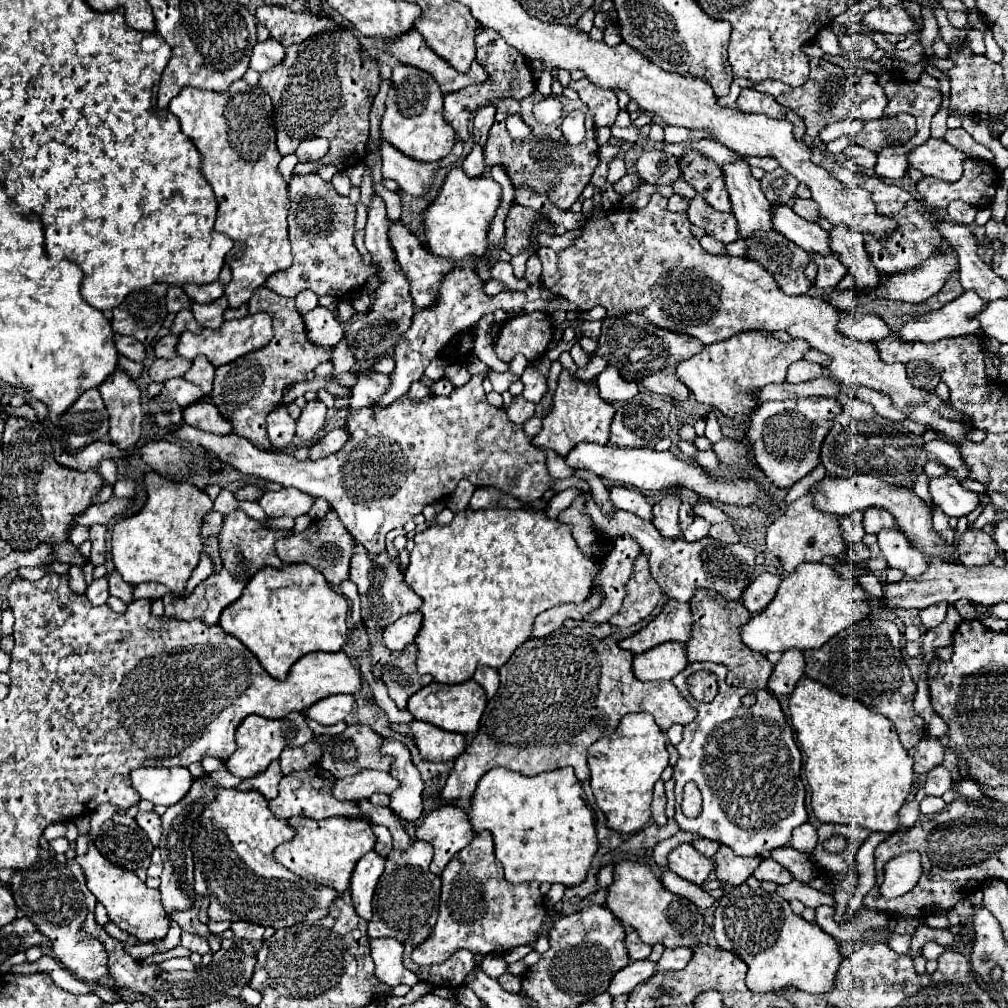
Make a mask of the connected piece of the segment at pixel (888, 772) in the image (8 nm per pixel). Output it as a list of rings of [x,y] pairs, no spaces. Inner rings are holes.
[[[801,677],[795,685],[789,713],[807,757],[805,777],[811,787],[813,815],[823,823],[849,823],[893,833],[897,811],[913,785],[913,759],[899,743],[893,723],[809,677]]]

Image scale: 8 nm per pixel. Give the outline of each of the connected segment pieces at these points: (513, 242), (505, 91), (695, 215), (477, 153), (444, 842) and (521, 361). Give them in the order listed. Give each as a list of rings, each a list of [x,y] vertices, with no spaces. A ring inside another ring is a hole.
[[[513,203],[507,219],[505,219],[505,251],[511,255],[527,251],[530,242],[533,225],[541,219],[547,219],[541,213],[533,213],[527,207],[521,207],[519,203]]]
[[[479,25],[477,33],[475,33],[475,43],[477,43],[477,63],[481,63],[481,67],[489,73],[489,81],[483,81],[481,85],[471,85],[469,89],[459,89],[457,93],[447,93],[445,95],[443,117],[455,129],[455,133],[461,141],[467,141],[467,137],[469,137],[467,135],[469,119],[479,107],[489,105],[489,103],[499,101],[499,99],[505,99],[505,97],[525,99],[527,95],[535,93],[531,63],[525,61],[525,57],[521,57],[521,53],[517,53],[517,49],[507,45],[501,39],[501,35],[497,35],[497,31]]]
[[[697,193],[687,209],[687,217],[693,225],[699,225],[705,229],[705,233],[715,235],[723,243],[731,243],[739,239],[737,233],[737,221],[731,213],[717,213],[701,193]]]
[[[473,145],[471,153],[463,159],[463,171],[469,175],[469,177],[479,177],[485,169],[485,163],[483,163],[483,147],[481,145]]]
[[[439,805],[417,827],[417,839],[433,845],[431,871],[439,875],[449,859],[461,851],[471,839],[473,829],[469,825],[469,813],[459,805]]]
[[[517,354],[517,357],[513,357],[513,361],[507,363],[507,371],[513,375],[521,375],[529,364],[530,362],[523,355]]]

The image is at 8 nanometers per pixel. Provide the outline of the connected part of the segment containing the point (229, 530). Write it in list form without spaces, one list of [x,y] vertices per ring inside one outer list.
[[[231,513],[225,517],[225,525],[223,525],[223,531],[219,535],[219,543],[221,543],[221,559],[223,559],[223,567],[227,569],[235,569],[237,567],[237,559],[235,555],[241,553],[245,563],[247,563],[247,573],[253,575],[257,573],[261,567],[269,565],[269,567],[275,567],[275,569],[281,569],[283,567],[283,561],[277,557],[275,553],[275,541],[283,537],[283,531],[271,531],[267,529],[265,525],[261,525],[259,521],[251,519],[249,515],[245,513],[239,513],[233,521],[231,521]]]

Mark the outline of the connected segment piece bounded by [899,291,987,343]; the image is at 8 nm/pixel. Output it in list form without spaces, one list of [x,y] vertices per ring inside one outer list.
[[[965,291],[961,297],[953,299],[945,307],[937,311],[929,311],[929,317],[911,319],[899,331],[901,341],[921,341],[935,343],[939,339],[959,337],[959,335],[983,335],[981,325],[977,321],[977,311],[987,305],[973,291]]]

